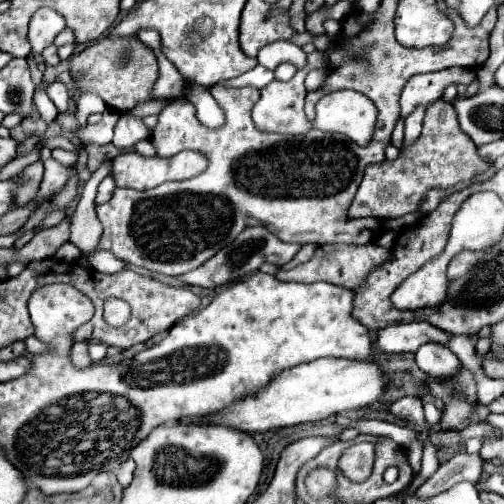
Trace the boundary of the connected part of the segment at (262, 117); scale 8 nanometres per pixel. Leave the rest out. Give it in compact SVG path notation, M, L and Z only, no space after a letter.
M315 50L307 56L307 66L303 70L297 70L297 74L289 80L289 82L279 82L279 80L273 80L271 84L267 84L263 90L261 90L261 98L259 102L253 106L253 122L255 122L255 128L259 128L261 132L277 132L277 134L305 134L311 130L311 122L307 120L305 112L303 112L303 102L305 102L305 96L307 96L307 90L305 90L305 76L315 70L315 68L325 68L327 66L327 58L323 52Z

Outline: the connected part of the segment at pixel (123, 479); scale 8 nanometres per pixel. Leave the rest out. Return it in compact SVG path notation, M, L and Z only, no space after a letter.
M131 458L119 466L119 470L117 470L117 480L119 480L119 484L121 484L123 488L131 484L133 472L135 472L135 462L133 462Z

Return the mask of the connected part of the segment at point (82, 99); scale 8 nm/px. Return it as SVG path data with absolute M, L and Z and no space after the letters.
M83 94L79 96L77 100L77 112L75 112L75 118L79 122L79 126L87 124L87 116L93 114L93 112L103 112L107 106L103 104L103 100L99 100L97 94Z

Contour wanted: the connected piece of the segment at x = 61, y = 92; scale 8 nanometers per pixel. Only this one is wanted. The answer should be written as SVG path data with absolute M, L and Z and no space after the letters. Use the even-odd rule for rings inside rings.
M53 82L47 86L47 94L49 98L55 102L59 112L65 112L69 108L69 90L63 82Z

